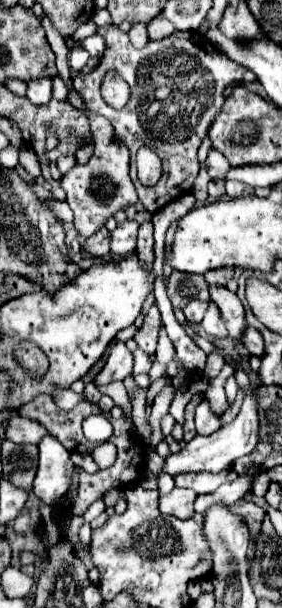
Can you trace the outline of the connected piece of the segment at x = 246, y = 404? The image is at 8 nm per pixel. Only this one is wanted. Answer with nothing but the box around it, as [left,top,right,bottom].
[163,369,259,475]

